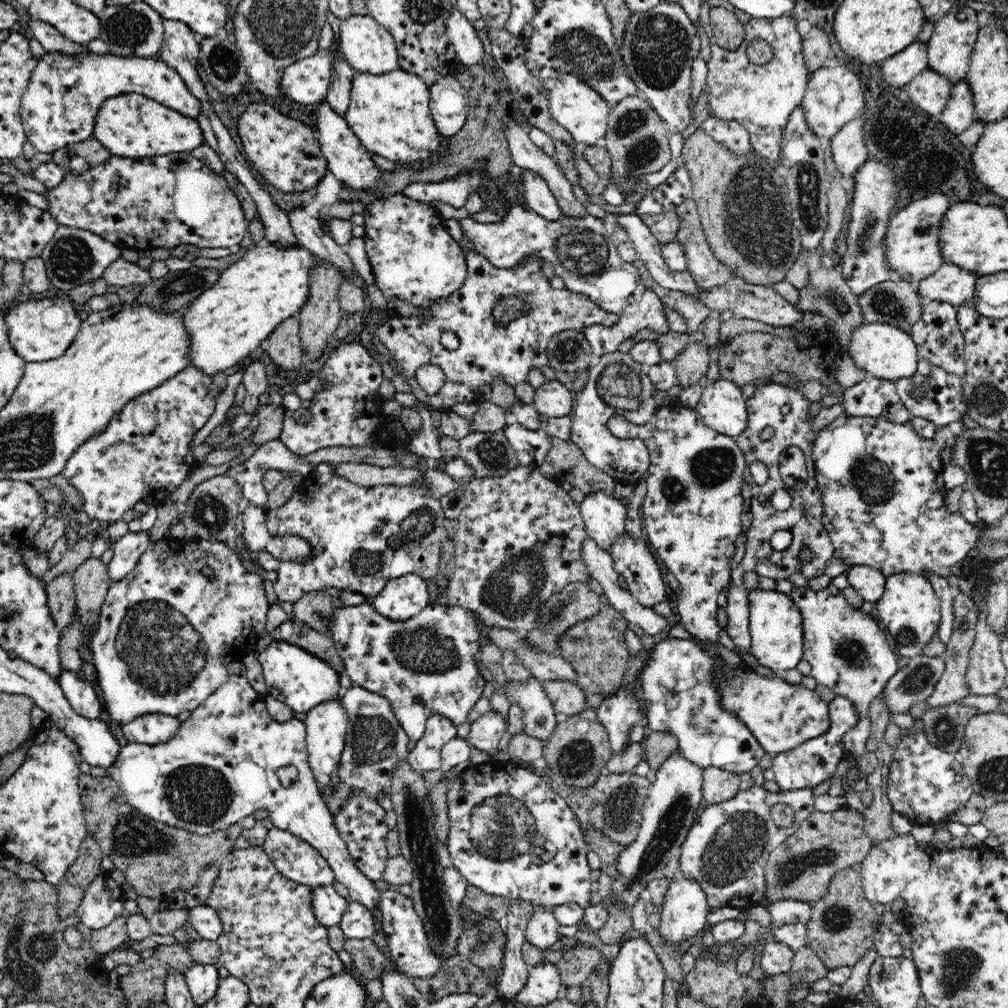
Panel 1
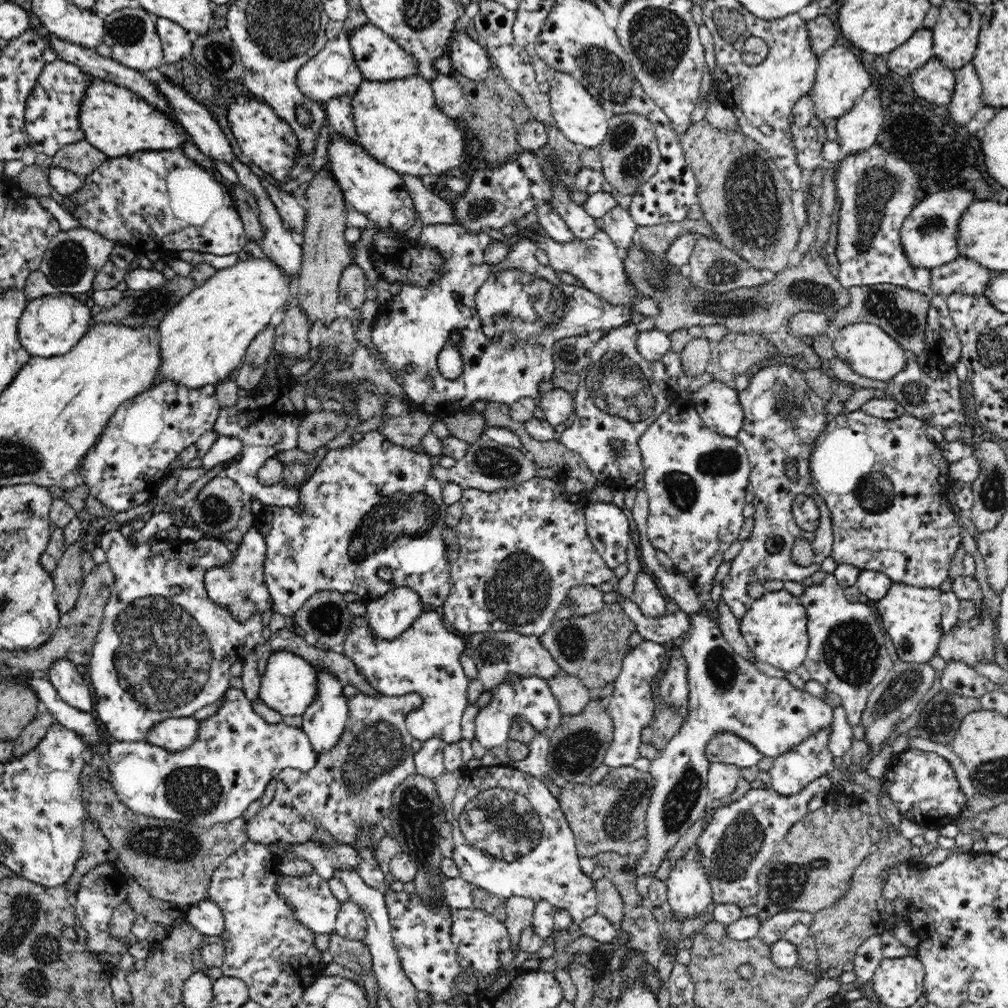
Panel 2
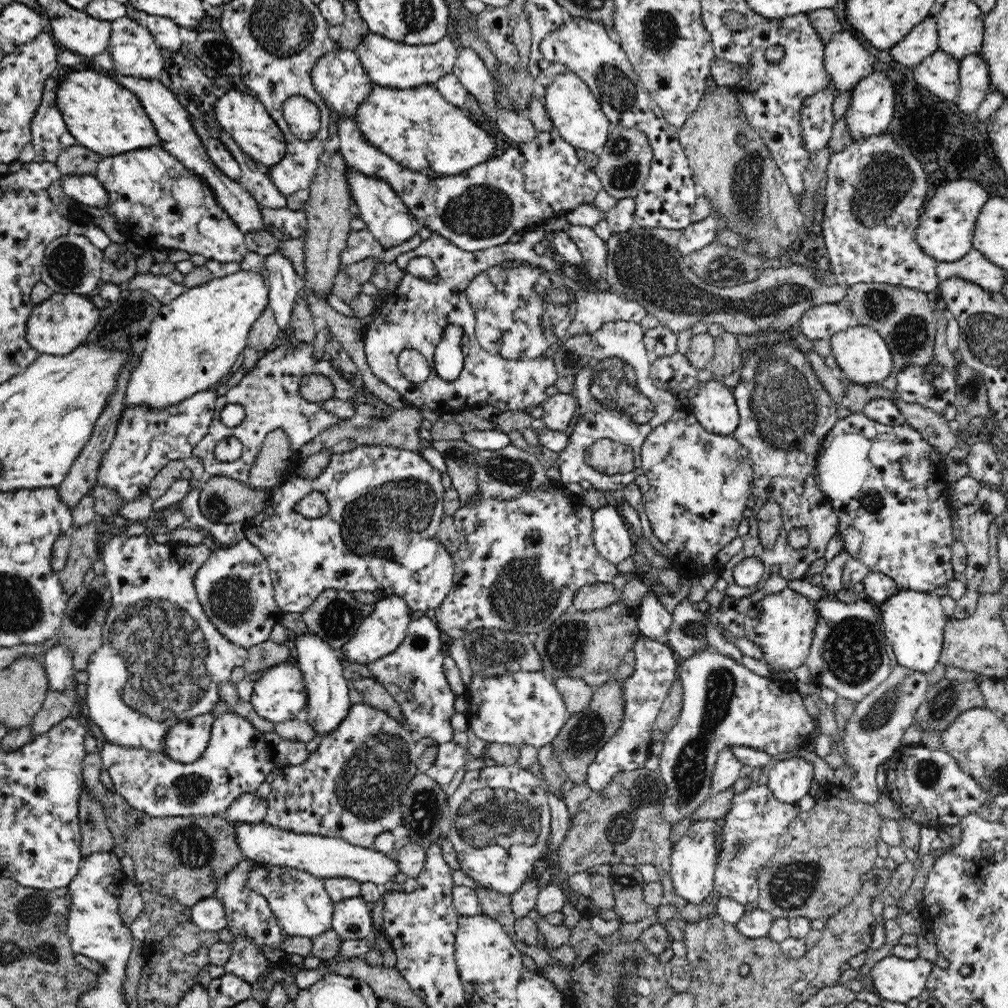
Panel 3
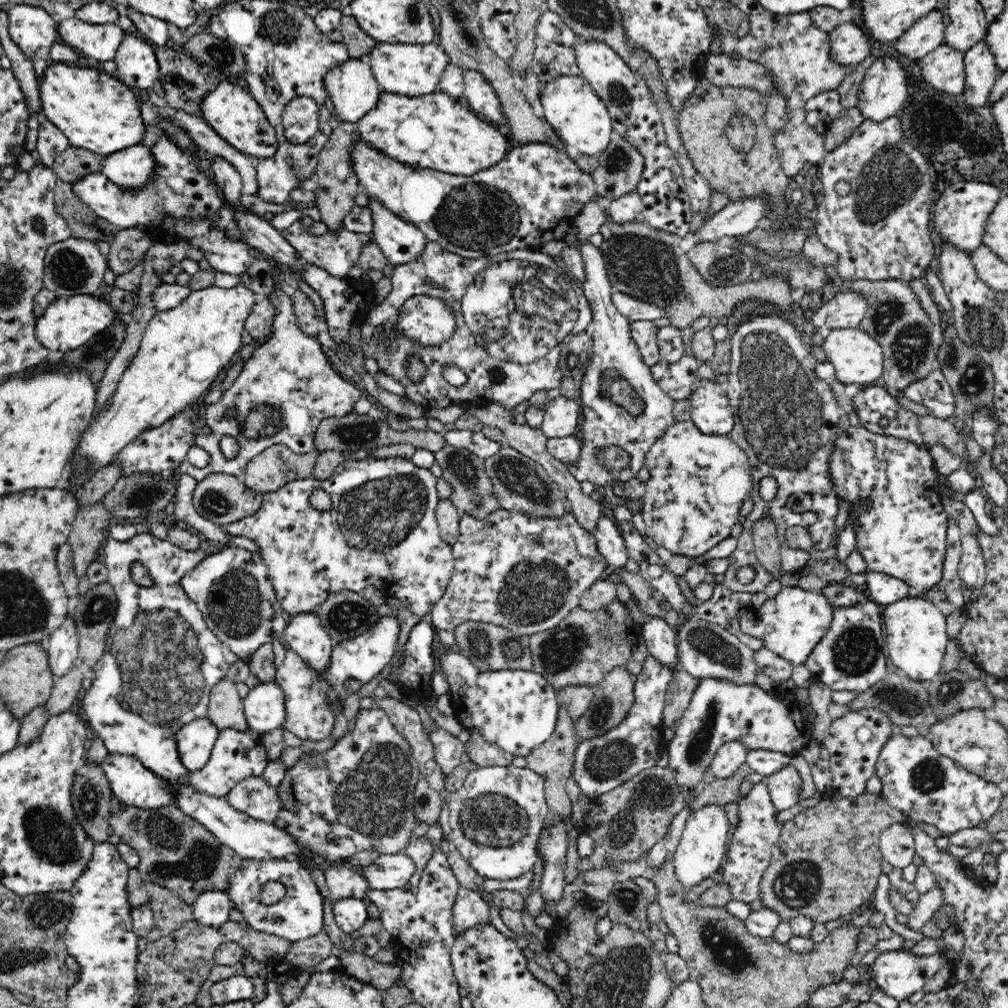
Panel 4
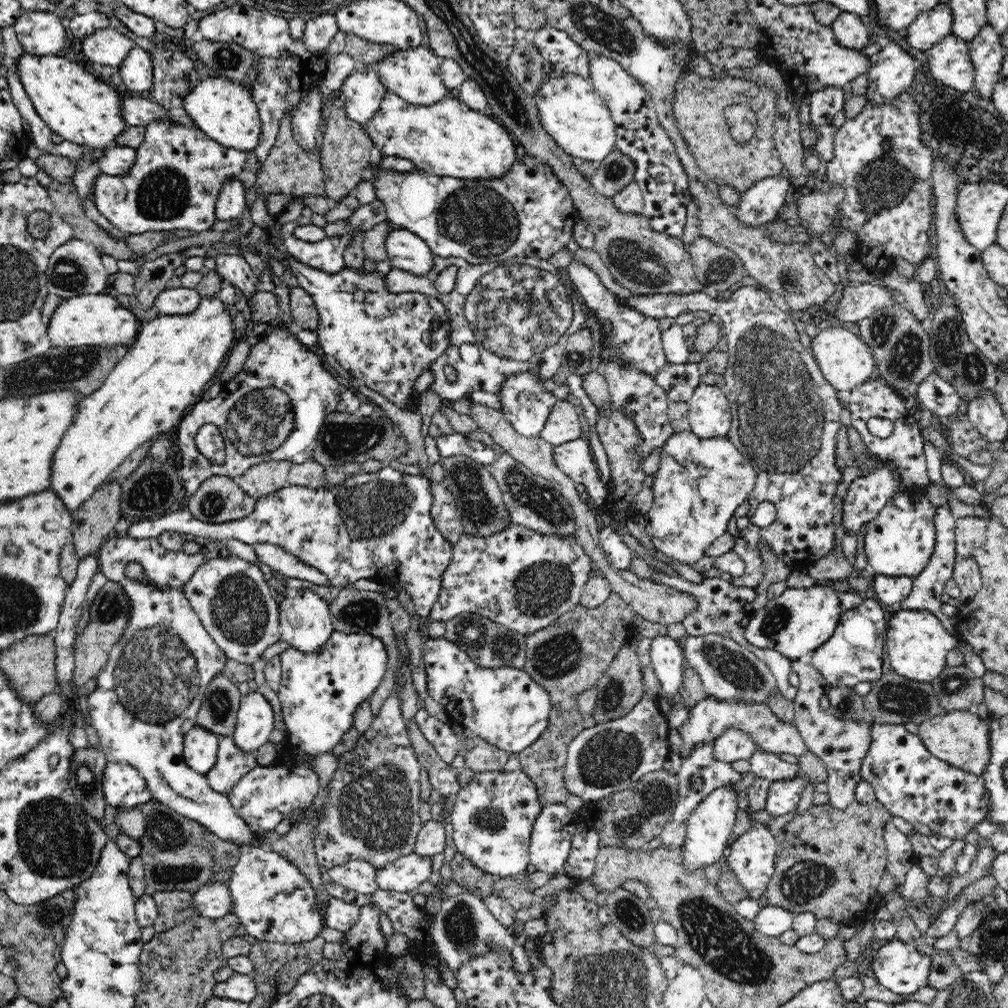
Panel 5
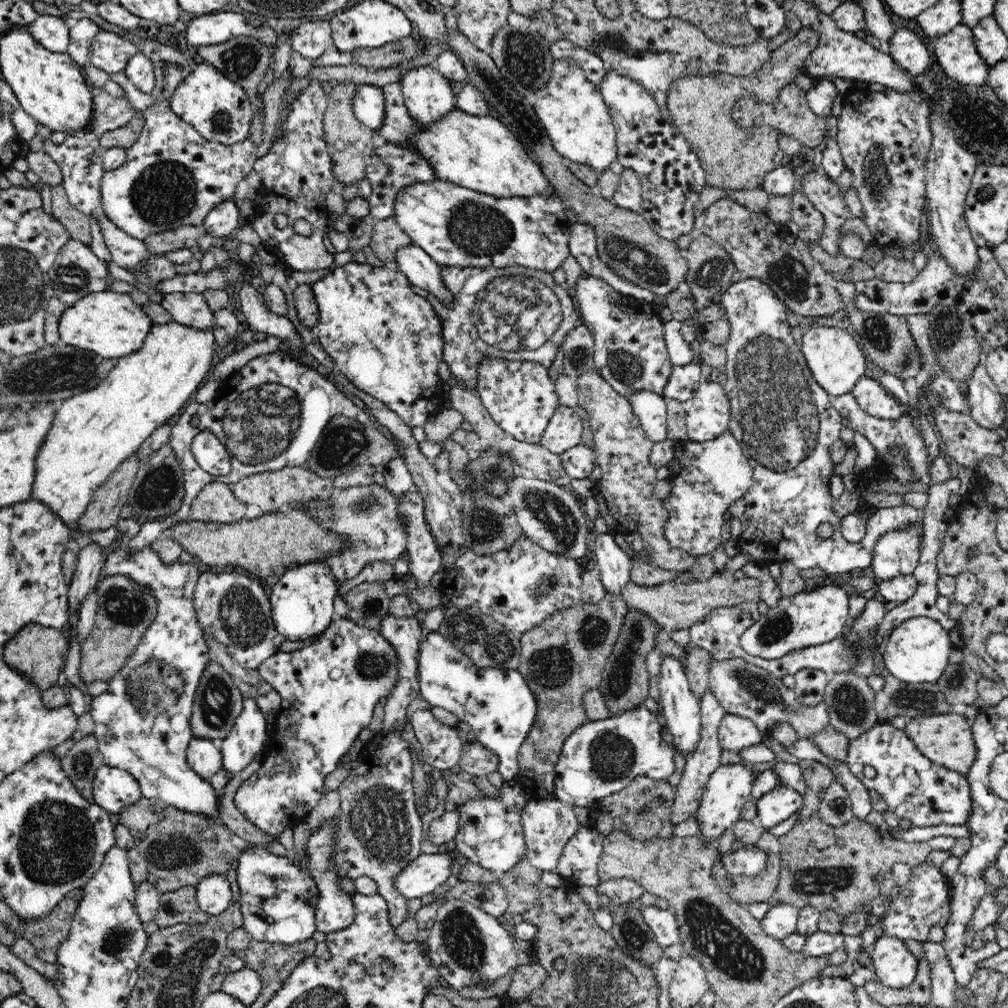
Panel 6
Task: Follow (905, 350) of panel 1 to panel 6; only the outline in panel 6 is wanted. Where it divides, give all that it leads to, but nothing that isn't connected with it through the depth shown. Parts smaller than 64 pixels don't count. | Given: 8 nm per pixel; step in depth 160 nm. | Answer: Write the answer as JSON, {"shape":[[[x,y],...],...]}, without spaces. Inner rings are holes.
{"shape":[[[810,327],[803,332],[798,343],[812,377],[830,397],[836,398],[851,393],[856,382],[871,373],[872,366],[868,363],[867,356],[862,352],[861,345],[858,344],[850,329]]]}

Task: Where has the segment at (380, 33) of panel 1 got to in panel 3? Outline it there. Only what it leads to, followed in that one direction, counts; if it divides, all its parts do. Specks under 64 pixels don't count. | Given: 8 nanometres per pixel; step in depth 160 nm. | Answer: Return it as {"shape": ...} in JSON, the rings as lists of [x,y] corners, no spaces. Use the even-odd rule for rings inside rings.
{"shape":[[[368,33],[356,52],[374,84],[400,90],[418,88],[435,84],[445,74],[453,72],[459,52],[454,40],[448,38],[450,35],[446,34],[436,44],[408,45]]]}

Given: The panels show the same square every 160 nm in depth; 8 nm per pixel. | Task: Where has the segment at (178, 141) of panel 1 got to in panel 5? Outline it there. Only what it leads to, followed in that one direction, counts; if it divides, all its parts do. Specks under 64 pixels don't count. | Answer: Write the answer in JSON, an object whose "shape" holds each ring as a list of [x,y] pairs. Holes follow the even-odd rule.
{"shape":[[[24,48],[22,55],[14,60],[14,67],[38,116],[64,141],[85,144],[94,149],[115,146],[114,140],[127,126],[120,113],[122,96],[114,86],[104,82],[103,78],[94,77],[71,58],[34,55]]]}

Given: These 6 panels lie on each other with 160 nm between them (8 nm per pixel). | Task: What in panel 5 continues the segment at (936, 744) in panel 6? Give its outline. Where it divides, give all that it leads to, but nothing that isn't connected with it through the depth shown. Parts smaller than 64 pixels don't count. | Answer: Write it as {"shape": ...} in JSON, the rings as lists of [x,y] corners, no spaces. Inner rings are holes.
{"shape":[[[973,709],[944,712],[943,714],[932,716],[924,722],[918,724],[916,733],[921,739],[926,749],[938,760],[961,768],[966,772],[980,775],[990,760],[990,745],[988,744],[988,725],[986,725]]]}

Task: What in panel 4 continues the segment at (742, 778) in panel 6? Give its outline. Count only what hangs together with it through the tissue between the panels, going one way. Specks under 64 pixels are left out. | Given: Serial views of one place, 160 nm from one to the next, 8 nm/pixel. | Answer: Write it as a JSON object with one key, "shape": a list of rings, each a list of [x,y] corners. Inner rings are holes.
{"shape":[[[706,804],[689,816],[685,822],[682,838],[673,854],[676,877],[684,885],[684,889],[691,890],[705,877],[719,874],[720,864],[724,856],[727,856],[726,844],[728,844],[730,823],[724,807],[719,804]]]}

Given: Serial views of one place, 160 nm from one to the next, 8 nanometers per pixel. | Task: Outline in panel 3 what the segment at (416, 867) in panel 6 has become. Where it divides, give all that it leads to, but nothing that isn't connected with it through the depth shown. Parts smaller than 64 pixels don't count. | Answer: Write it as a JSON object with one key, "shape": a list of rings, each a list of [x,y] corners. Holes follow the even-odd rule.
{"shape":[[[238,823],[232,824],[234,840],[245,859],[253,863],[265,863],[276,867],[291,867],[309,873],[320,879],[346,878],[356,880],[360,884],[370,882],[375,886],[391,884],[392,880],[402,874],[395,851],[383,853],[361,846],[354,846],[344,839],[290,832],[272,824]]]}

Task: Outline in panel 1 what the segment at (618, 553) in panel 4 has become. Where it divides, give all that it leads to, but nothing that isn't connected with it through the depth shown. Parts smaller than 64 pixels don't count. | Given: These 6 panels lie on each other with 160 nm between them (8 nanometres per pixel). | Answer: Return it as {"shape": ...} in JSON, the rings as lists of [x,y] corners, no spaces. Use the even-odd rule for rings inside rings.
{"shape":[[[602,491],[589,494],[578,505],[587,537],[611,554],[611,546],[625,535],[626,505]]]}

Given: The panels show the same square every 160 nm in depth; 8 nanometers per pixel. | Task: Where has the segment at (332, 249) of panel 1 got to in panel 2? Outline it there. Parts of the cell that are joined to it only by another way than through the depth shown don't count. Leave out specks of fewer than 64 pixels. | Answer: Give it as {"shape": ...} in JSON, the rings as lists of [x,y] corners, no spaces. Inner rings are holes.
{"shape":[[[259,178],[264,191],[267,196],[272,199],[274,207],[285,224],[289,224],[296,232],[302,232],[302,226],[304,226],[304,220],[306,218],[306,210],[296,202],[296,197],[278,189],[275,185],[272,185],[270,181],[265,178]]]}

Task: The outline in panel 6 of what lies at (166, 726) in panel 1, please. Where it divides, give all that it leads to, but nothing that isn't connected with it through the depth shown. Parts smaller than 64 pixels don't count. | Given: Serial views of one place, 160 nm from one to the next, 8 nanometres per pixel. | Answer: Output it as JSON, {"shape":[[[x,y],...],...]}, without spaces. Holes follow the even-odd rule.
{"shape":[[[193,737],[187,748],[187,763],[211,785],[211,778],[222,769],[222,755],[210,739]]]}

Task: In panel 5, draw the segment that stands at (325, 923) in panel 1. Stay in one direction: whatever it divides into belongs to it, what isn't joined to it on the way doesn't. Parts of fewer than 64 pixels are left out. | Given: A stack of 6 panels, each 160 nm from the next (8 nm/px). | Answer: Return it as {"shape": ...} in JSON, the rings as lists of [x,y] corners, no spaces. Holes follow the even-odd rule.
{"shape":[[[240,846],[237,864],[229,881],[229,890],[234,901],[235,915],[253,941],[298,944],[317,938],[324,927],[324,919],[317,905],[317,893],[308,878],[284,856],[264,846]]]}

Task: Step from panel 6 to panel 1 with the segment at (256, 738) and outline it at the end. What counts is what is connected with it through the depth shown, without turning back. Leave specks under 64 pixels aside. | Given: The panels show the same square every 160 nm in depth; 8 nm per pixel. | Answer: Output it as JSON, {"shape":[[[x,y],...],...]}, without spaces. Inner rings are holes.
{"shape":[[[272,641],[257,657],[263,669],[266,694],[288,705],[294,712],[306,713],[324,700],[341,697],[343,690],[339,676],[329,664],[288,641]]]}

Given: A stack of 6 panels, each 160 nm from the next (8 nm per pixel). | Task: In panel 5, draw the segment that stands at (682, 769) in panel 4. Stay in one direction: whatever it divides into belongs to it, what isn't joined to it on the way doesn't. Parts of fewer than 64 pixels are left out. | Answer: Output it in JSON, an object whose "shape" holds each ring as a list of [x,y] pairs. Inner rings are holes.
{"shape":[[[706,696],[689,711],[688,722],[679,730],[682,740],[684,740],[684,745],[679,751],[682,757],[688,756],[696,744],[702,744],[706,740],[715,740],[730,726],[746,731],[746,734],[754,738],[758,748],[766,753],[793,754],[795,757],[799,757],[808,751],[807,744],[800,736],[794,721],[792,723],[780,722],[767,704],[736,703],[734,701],[726,703],[726,701],[722,702]]]}

